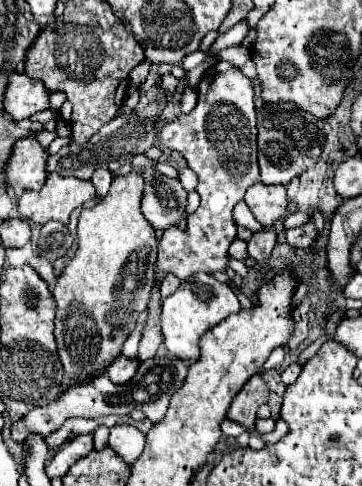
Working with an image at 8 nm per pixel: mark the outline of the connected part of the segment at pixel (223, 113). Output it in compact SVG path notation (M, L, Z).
M215 64L205 72L205 82L199 84L197 92L197 106L189 114L179 114L159 134L159 142L169 150L181 152L189 168L199 176L197 192L201 206L187 218L184 230L176 226L165 230L159 242L155 286L159 286L167 274L187 280L197 272L225 272L229 268L229 244L237 238L237 226L231 216L233 206L243 200L251 184L259 182L251 80L233 64Z

